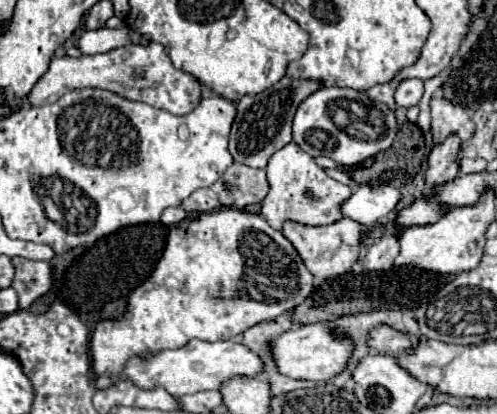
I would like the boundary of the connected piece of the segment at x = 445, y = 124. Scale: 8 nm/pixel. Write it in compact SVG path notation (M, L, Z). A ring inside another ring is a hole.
M442 97L432 99L432 143L440 145L448 135L460 137L460 155L466 151L468 141L474 137L476 125L472 117L456 105L442 101Z

